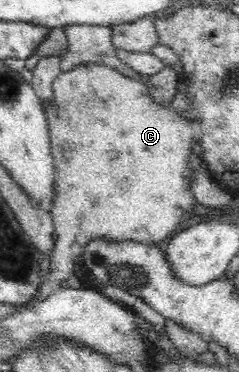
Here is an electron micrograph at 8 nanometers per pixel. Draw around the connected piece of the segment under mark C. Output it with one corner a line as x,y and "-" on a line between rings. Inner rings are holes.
87,63
77,65
68,72
61,74
54,80
53,85
54,98
52,105
43,106
45,115
47,116
47,125
49,128
49,137
51,142
51,153
54,157
56,165
56,176
54,180
53,208
51,215
55,226
55,232
58,235
55,241
54,250
50,256
50,272
44,273
41,278
39,291
35,294
35,302
42,302
51,292
52,288
60,287
60,284
70,278
73,274
74,256
83,254
85,244
96,237
104,237
108,241
138,241
140,243
160,244
166,243
172,238
178,226
182,226
184,220
188,218
188,214
192,208
197,205
194,192
190,189
190,178
188,174
191,172
188,168
188,160
192,154
192,146
198,139
199,132
196,120
188,113
176,112
172,106
163,106
157,104
151,98
148,92
148,86
144,85
144,81
128,78
124,74
117,72
114,68
109,68
97,63

